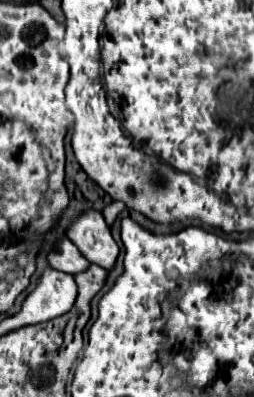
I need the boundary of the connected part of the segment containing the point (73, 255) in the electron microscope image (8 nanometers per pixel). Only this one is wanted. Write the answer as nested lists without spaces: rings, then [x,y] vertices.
[[[64,239],[60,243],[58,253],[48,255],[48,263],[52,269],[58,269],[58,271],[68,273],[68,275],[78,275],[90,267],[90,263],[82,257],[78,247],[70,239]]]

